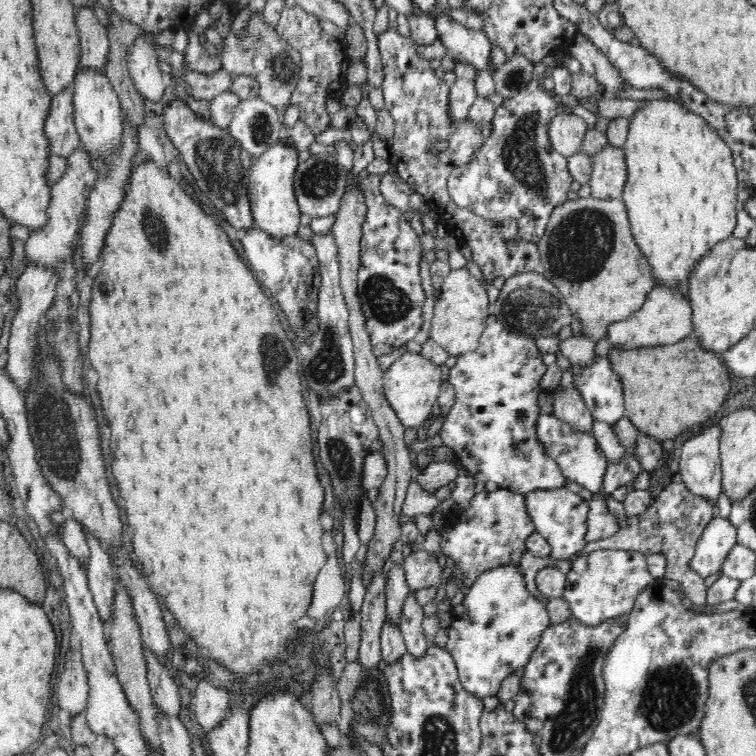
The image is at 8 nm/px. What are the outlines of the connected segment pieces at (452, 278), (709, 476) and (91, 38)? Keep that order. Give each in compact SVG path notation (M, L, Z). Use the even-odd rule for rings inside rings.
M465 267L451 270L444 278L439 297L435 300L429 338L452 356L459 357L476 350L489 316L488 304L490 300L484 285Z
M720 425L698 430L678 449L679 472L691 494L709 498L714 504L723 492L720 460Z
M86 7L76 9L76 22L81 45L79 68L103 72L110 49L106 28L100 24L95 12Z

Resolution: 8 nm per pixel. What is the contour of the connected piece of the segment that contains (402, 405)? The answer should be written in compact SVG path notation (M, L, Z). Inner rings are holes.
M406 351L384 371L384 394L399 421L408 428L421 426L430 418L432 408L438 400L442 384L442 372L437 364L424 358L421 353Z

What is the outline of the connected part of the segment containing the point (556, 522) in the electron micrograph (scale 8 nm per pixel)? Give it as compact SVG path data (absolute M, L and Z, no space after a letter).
M563 486L554 491L535 491L525 496L530 518L538 532L551 547L551 556L558 560L572 558L587 546L589 502Z

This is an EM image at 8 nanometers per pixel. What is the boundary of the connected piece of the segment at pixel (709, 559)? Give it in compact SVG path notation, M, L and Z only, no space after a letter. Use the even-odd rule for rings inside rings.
M716 515L697 542L690 567L704 578L710 576L721 570L730 550L736 544L736 528L729 519Z

